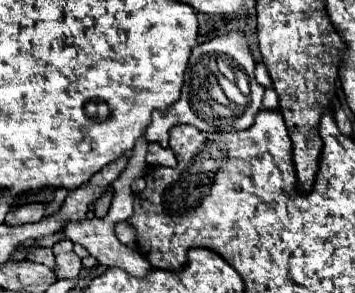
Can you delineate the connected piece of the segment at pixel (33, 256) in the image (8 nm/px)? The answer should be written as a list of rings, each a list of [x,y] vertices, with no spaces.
[[[33,247],[27,251],[27,259],[35,261],[35,263],[43,263],[47,267],[55,267],[55,259],[53,259],[53,251],[49,247]]]

